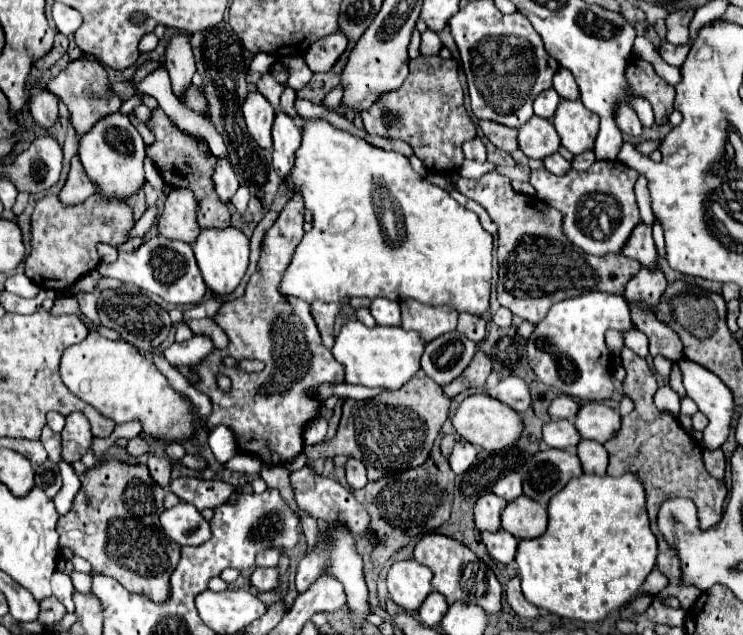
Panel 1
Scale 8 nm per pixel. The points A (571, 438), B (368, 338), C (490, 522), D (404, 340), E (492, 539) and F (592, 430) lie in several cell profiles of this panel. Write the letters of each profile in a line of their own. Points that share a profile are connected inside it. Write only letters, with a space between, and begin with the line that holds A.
A
B D
C
E
F

